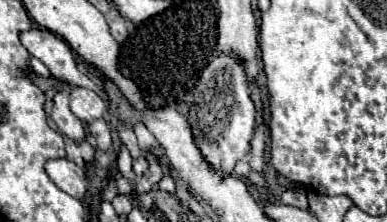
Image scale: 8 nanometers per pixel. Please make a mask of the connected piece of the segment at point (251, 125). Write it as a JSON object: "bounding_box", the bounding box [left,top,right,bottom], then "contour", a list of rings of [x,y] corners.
{"bounding_box":[189,55,255,175],"contour":[[[215,55],[201,73],[193,95],[195,99],[189,109],[189,123],[199,151],[215,171],[233,175],[235,163],[247,157],[249,141],[255,131],[255,107],[249,97],[249,79],[243,73],[241,63],[231,55]]]}

